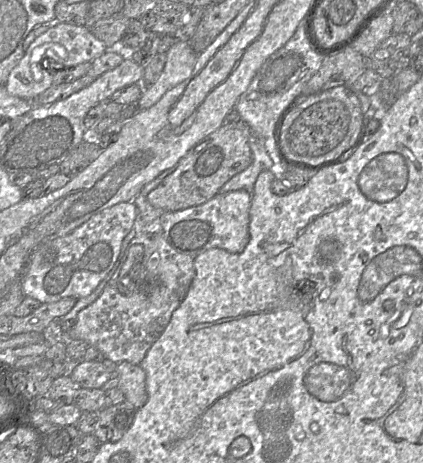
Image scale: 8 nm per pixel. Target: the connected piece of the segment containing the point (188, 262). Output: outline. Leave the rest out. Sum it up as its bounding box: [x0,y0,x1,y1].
[68,232,195,364]

